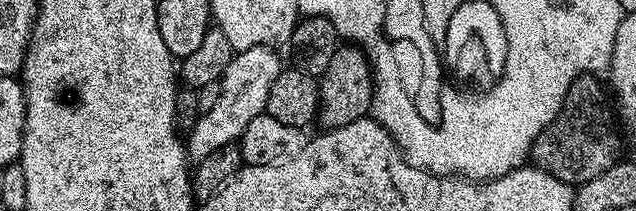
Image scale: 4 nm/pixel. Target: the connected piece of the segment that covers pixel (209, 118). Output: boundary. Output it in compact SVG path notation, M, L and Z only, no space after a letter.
M264 45L251 47L242 53L234 52L227 71L220 79L219 99L215 107L202 113L195 127L187 134L187 152L190 162L196 163L207 159L211 151L240 142L243 131L251 119L260 117L267 107L267 95L271 95L271 83L281 74L283 62L277 58L276 48Z

